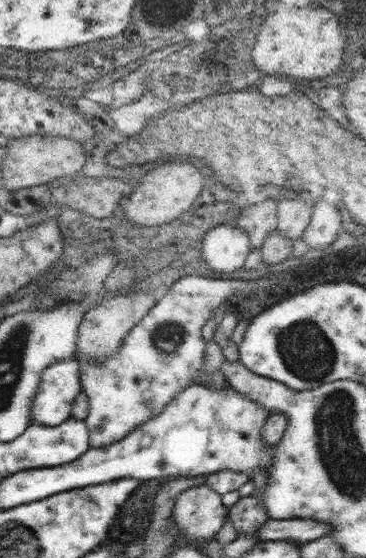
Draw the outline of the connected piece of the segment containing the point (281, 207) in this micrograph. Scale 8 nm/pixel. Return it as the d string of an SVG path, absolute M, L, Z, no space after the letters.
M282 199L282 201L278 201L276 217L278 217L276 231L292 241L298 241L310 223L312 209L308 205L304 205L302 201Z

